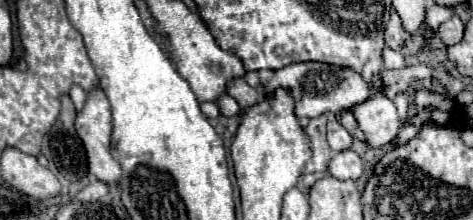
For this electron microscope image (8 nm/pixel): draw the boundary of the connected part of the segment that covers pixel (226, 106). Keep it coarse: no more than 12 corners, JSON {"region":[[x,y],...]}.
{"region":[[228,94],[216,98],[216,106],[224,116],[240,112],[238,102]]}

